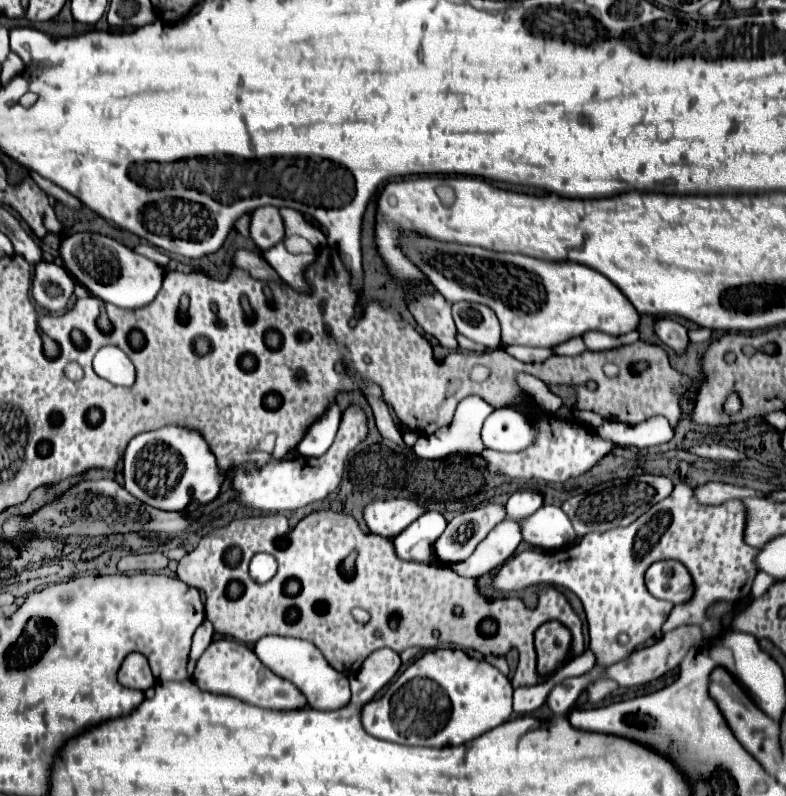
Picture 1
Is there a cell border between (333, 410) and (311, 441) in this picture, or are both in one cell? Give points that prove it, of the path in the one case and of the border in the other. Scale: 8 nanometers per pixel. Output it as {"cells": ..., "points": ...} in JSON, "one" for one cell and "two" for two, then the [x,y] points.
{"cells":"one","points":[[317,448]]}

